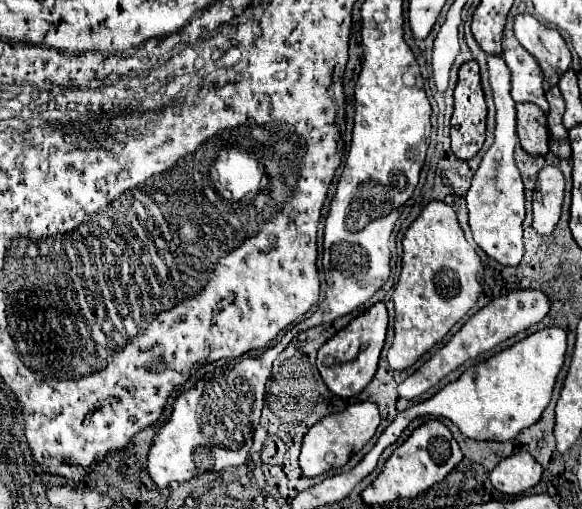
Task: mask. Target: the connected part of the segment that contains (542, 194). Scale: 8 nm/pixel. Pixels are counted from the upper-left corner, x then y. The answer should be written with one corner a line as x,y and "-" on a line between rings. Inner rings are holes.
546,166
538,174
536,190
534,190
534,230
538,234
550,234
562,212
564,200
564,176
560,168

